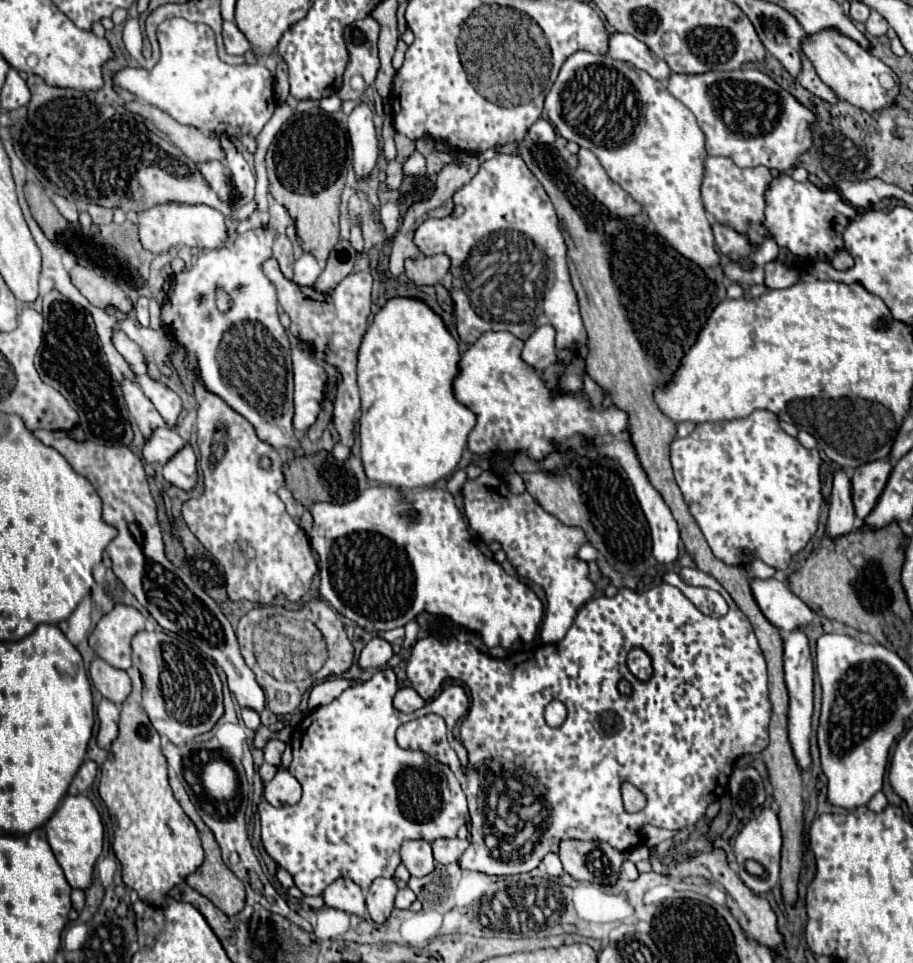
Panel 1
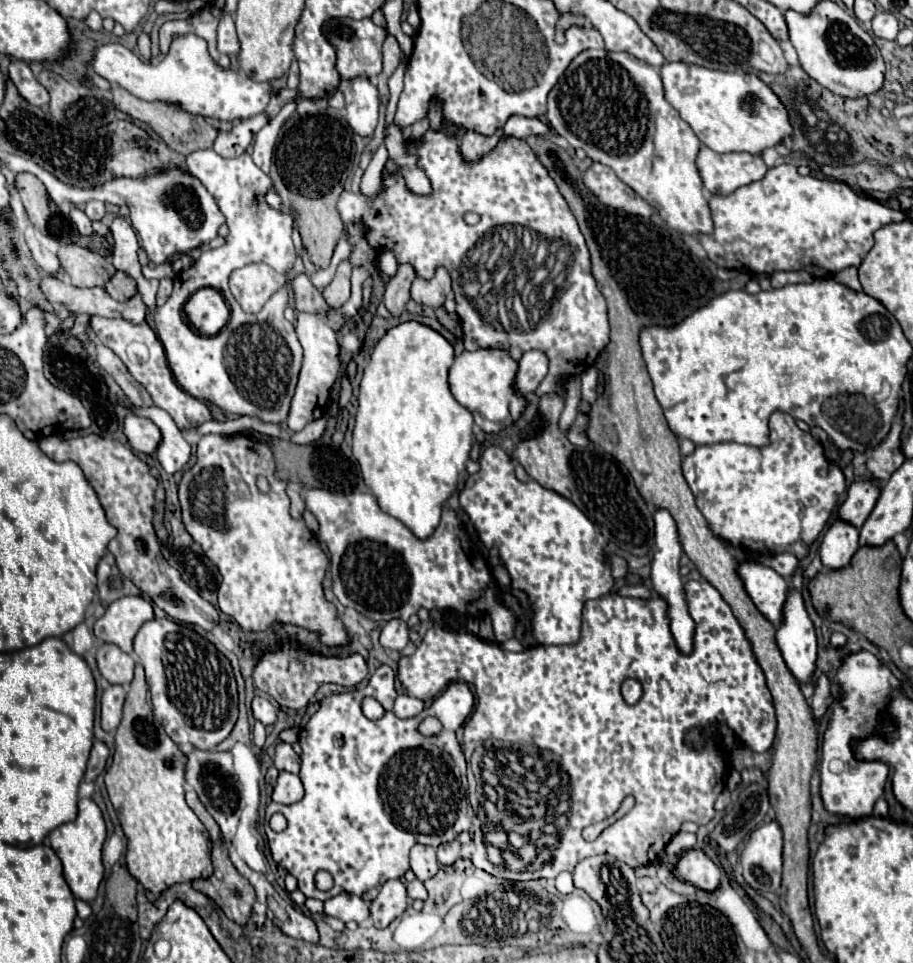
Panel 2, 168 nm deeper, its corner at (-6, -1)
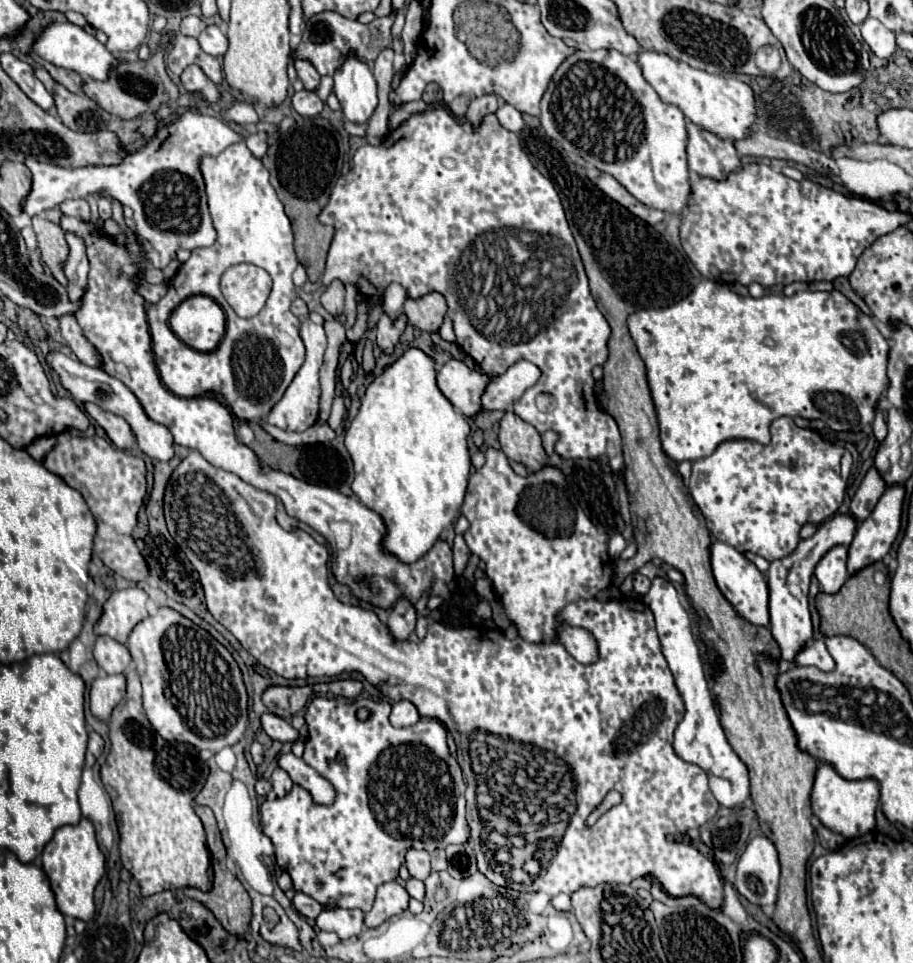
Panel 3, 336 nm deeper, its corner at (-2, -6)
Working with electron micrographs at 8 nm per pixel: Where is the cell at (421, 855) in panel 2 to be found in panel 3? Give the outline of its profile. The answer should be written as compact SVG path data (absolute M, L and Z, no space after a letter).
M409 849L405 855L405 865L411 873L411 877L415 879L427 879L427 875L431 873L431 863L429 863L431 855L427 851L417 851L417 849Z

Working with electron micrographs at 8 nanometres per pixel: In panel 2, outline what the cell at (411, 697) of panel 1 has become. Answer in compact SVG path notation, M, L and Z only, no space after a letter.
M403 694L403 696L399 696L399 698L395 700L393 712L395 712L395 716L399 716L399 718L411 718L411 716L417 716L423 708L425 708L423 700Z

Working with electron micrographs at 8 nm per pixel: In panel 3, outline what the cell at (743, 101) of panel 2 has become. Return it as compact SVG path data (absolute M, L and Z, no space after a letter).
M641 49L635 61L639 63L643 77L651 83L651 87L659 93L659 97L665 103L677 105L683 111L683 115L695 125L729 141L739 141L749 135L755 123L755 97L747 83L727 79L723 75L711 75L701 69L693 69L687 63L671 59L669 55L659 51Z

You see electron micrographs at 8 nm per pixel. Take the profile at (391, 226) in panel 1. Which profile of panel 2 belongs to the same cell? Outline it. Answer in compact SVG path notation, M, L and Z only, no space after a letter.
M381 250L375 260L375 268L387 276L393 276L397 272L397 258L395 258L393 250Z

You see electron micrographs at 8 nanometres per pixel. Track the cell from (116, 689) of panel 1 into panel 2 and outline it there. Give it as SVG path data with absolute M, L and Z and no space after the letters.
M101 644L95 658L101 676L109 684L119 684L119 686L131 684L135 662L129 654L121 652L115 644Z

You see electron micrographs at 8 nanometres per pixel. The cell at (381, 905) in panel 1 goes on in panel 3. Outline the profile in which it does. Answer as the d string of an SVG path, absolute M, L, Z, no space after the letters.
M397 881L379 885L373 909L369 913L365 913L365 925L371 929L379 927L389 917L401 915L407 909L407 903L409 903L409 893Z

